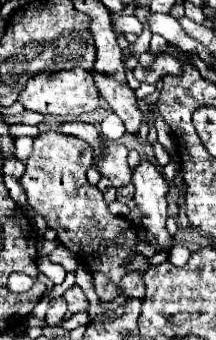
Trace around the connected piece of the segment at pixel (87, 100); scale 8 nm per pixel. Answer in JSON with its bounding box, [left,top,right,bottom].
[18,67,100,117]

